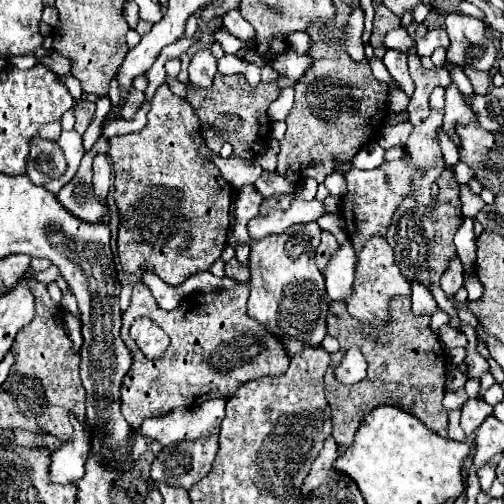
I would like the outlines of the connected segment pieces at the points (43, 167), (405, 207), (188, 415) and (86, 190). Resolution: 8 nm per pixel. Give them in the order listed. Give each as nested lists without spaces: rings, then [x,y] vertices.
[[[36,137],[30,143],[30,155],[28,155],[28,167],[26,175],[36,185],[48,185],[50,181],[62,177],[66,171],[66,161],[60,145],[50,139]]]
[[[450,167],[438,179],[438,187],[440,187],[440,191],[436,195],[436,203],[434,203],[432,211],[416,205],[414,199],[404,199],[404,203],[396,209],[396,215],[392,217],[392,227],[386,235],[388,245],[394,249],[396,265],[400,267],[402,275],[410,283],[416,281],[426,287],[430,287],[432,283],[438,283],[440,277],[446,273],[450,261],[456,257],[456,247],[454,247],[452,239],[464,221],[460,187],[452,177]]]
[[[208,399],[192,409],[176,409],[164,419],[144,419],[140,435],[158,441],[162,447],[172,447],[180,441],[196,441],[220,431],[226,399]]]
[[[90,151],[84,155],[82,165],[74,179],[62,187],[62,191],[56,195],[58,201],[76,217],[88,221],[88,223],[100,223],[108,219],[108,209],[92,199],[92,155]]]

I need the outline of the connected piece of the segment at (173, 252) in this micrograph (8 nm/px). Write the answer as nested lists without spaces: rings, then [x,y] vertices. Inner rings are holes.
[[[164,83],[152,97],[152,109],[148,113],[146,127],[138,133],[110,139],[110,157],[114,163],[114,201],[120,211],[118,257],[122,271],[126,273],[136,273],[146,265],[168,285],[180,285],[190,275],[208,271],[212,263],[222,255],[230,227],[232,185],[222,177],[220,169],[210,159],[198,153],[198,147],[192,141],[192,133],[202,137],[202,125],[194,107],[186,99],[174,95]],[[184,241],[190,245],[182,251],[180,245]]]

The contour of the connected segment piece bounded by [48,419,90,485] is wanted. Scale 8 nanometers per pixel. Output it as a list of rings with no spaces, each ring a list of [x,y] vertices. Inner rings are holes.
[[[72,419],[72,425],[76,427],[74,439],[70,439],[66,445],[58,447],[52,453],[50,463],[50,481],[58,485],[76,483],[84,475],[84,463],[90,455],[90,443],[88,443],[88,425],[82,427],[76,419]]]

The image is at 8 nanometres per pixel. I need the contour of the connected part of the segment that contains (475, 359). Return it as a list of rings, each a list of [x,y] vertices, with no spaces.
[[[462,323],[462,333],[468,337],[468,345],[466,345],[466,359],[464,359],[464,365],[466,365],[466,375],[468,377],[474,377],[474,379],[482,379],[486,371],[490,371],[490,365],[488,361],[478,353],[476,345],[478,345],[478,339],[476,339],[476,331]]]

